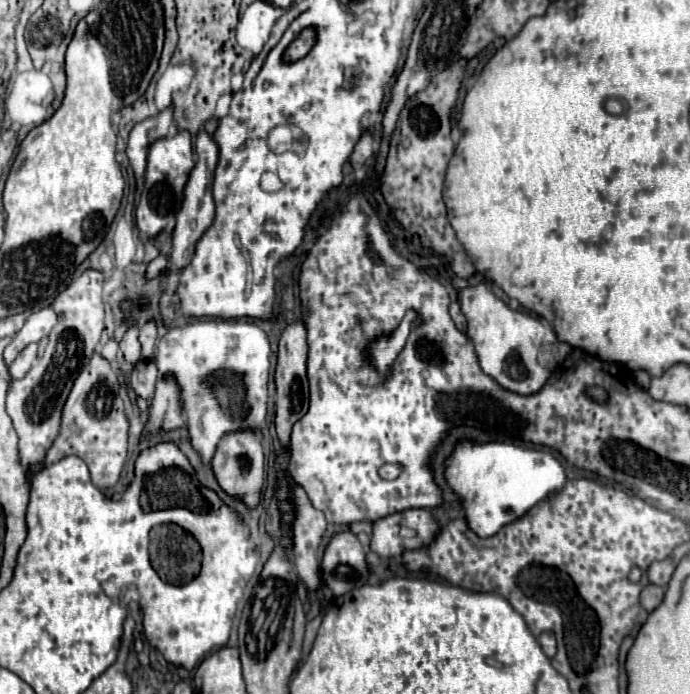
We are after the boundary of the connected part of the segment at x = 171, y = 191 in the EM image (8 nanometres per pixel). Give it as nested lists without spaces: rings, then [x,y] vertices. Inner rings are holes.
[[[187,131],[177,133],[171,139],[159,139],[151,145],[147,157],[147,173],[145,173],[145,189],[141,193],[141,201],[137,207],[137,227],[147,237],[157,237],[161,231],[171,229],[175,225],[175,215],[181,209],[183,189],[189,179],[189,171],[193,169],[193,147],[191,135]]]

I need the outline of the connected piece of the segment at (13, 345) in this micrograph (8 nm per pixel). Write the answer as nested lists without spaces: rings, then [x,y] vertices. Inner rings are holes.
[[[51,307],[41,309],[39,313],[33,313],[27,323],[23,325],[23,329],[11,339],[11,343],[5,347],[5,363],[11,365],[15,361],[15,357],[29,345],[29,343],[37,343],[43,337],[49,335],[49,331],[55,327],[57,323],[57,315]]]

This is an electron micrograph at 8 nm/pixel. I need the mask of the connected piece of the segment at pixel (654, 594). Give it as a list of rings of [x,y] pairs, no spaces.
[[[653,583],[645,585],[643,591],[641,591],[641,605],[647,609],[647,611],[653,611],[661,601],[663,601],[663,595],[665,591]]]

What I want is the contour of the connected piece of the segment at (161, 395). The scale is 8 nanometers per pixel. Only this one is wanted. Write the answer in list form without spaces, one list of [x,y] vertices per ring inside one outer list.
[[[163,375],[157,381],[155,397],[149,405],[147,415],[143,417],[145,427],[151,433],[159,429],[171,431],[175,427],[185,427],[185,417],[183,417],[179,395],[181,395],[181,389],[177,387],[177,381],[173,379],[173,375]]]

